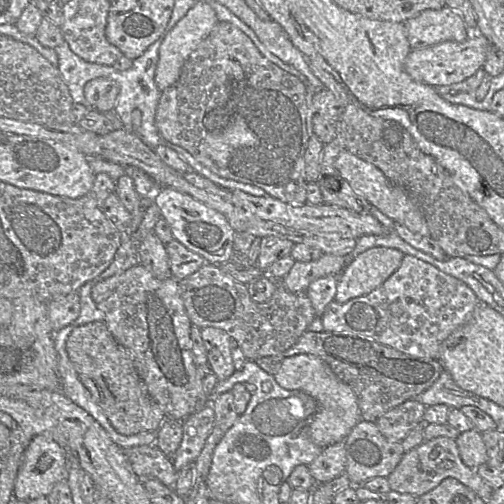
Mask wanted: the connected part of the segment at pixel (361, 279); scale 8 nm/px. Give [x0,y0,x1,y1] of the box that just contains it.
[334,247,403,304]

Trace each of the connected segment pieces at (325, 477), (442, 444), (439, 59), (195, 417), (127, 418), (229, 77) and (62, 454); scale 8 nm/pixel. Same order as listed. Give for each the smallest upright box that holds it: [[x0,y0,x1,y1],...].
[[309,442,346,484],[387,436,494,501],[404,33,490,87],[172,403,215,471],[66,321,167,436],[155,21,309,205],[13,435,66,502]]

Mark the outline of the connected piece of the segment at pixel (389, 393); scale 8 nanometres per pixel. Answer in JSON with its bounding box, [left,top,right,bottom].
[255,330,444,422]

